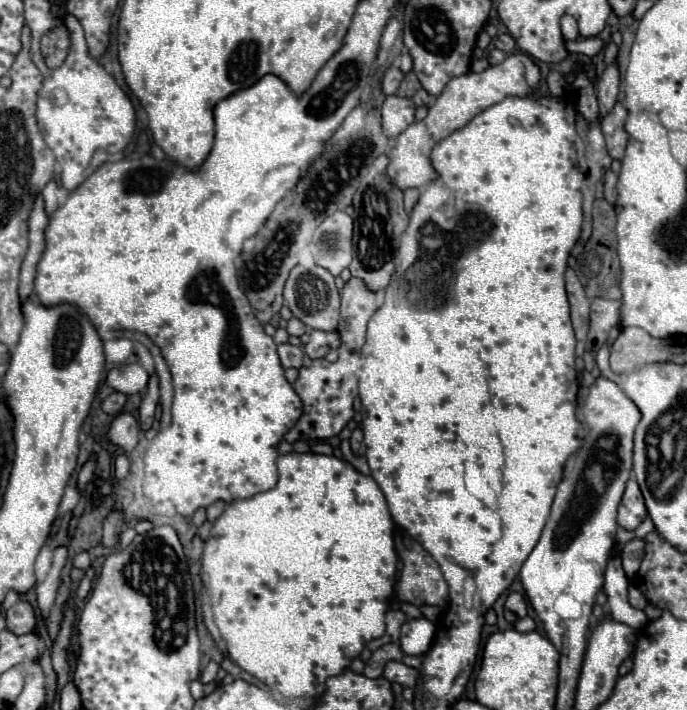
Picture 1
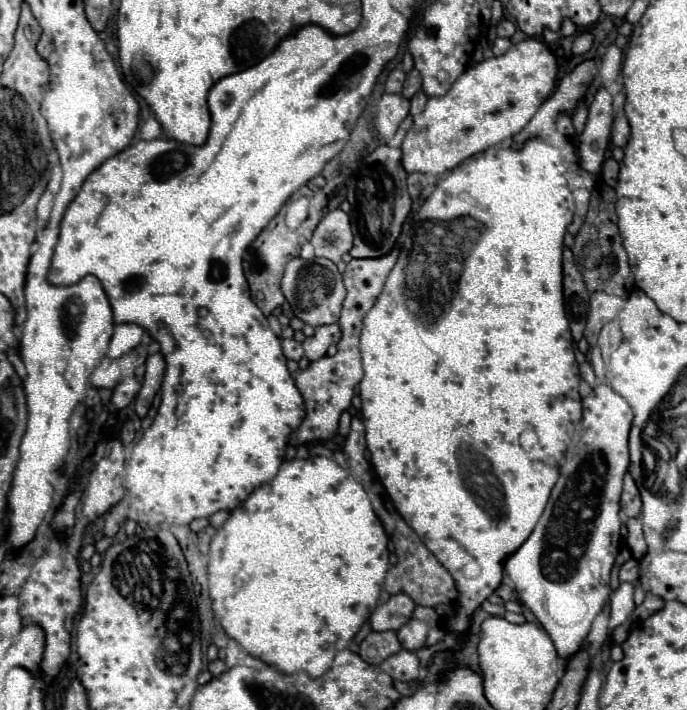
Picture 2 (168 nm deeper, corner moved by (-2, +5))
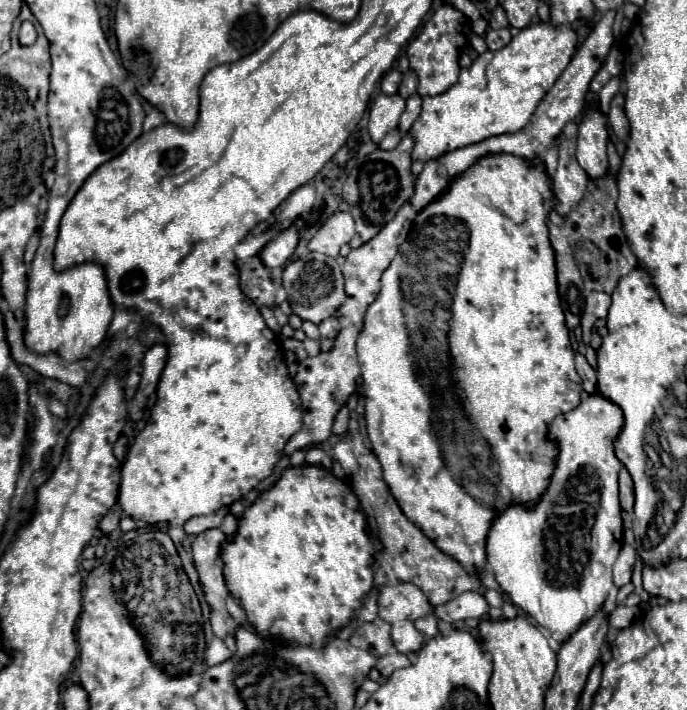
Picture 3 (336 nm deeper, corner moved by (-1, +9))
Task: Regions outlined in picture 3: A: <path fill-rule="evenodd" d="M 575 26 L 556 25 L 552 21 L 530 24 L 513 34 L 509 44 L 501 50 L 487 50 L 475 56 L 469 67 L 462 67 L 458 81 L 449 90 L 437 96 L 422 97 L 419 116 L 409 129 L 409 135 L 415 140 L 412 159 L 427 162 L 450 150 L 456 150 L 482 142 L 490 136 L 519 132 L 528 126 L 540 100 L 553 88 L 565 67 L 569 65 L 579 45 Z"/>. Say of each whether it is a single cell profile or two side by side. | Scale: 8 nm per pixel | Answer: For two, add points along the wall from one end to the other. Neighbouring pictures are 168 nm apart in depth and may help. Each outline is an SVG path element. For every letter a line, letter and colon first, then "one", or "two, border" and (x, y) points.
A: one

